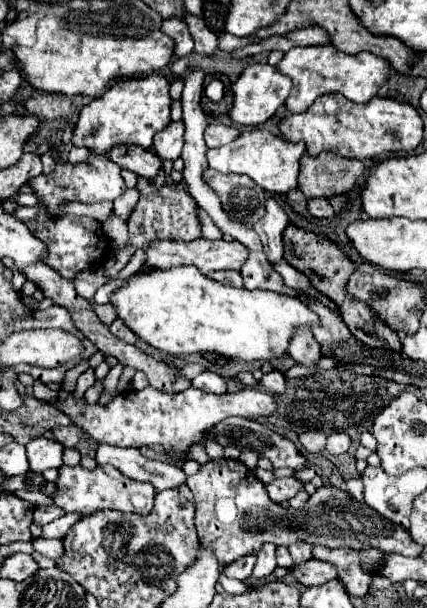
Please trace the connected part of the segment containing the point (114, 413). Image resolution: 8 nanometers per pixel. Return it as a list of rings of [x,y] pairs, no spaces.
[[[152,386],[136,392],[128,390],[118,394],[108,404],[88,404],[84,398],[76,398],[74,394],[68,394],[66,398],[56,396],[48,402],[62,414],[72,418],[72,424],[82,428],[90,438],[94,438],[98,444],[110,444],[110,446],[122,446],[122,448],[142,448],[142,446],[162,446],[164,454],[172,458],[174,462],[184,456],[184,450],[192,444],[198,444],[200,438],[218,422],[230,416],[244,416],[244,418],[264,418],[270,416],[276,410],[274,396],[262,390],[244,388],[234,394],[208,394],[198,388],[188,388],[184,392],[162,392],[154,390]]]

